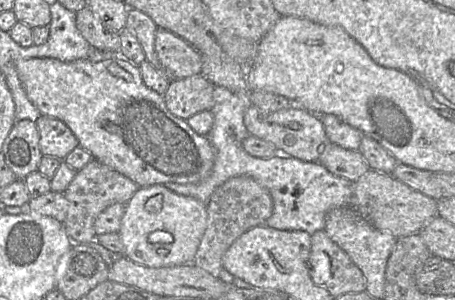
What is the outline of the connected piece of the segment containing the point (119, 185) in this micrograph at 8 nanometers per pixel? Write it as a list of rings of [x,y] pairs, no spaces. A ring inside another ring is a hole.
[[[92,158],[88,164],[76,172],[75,177],[63,192],[68,201],[66,218],[63,222],[68,237],[74,244],[95,241],[97,235],[94,222],[97,216],[110,205],[127,204],[139,188],[138,184],[128,177]]]

